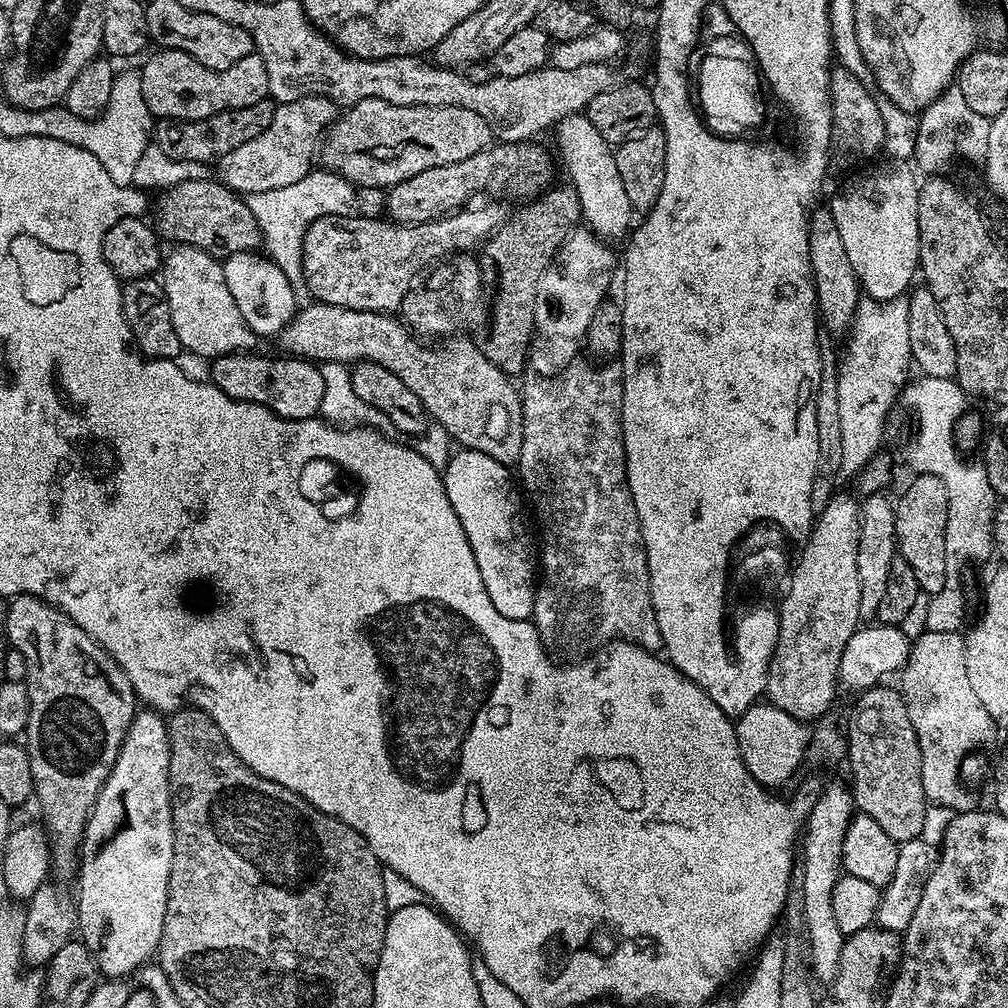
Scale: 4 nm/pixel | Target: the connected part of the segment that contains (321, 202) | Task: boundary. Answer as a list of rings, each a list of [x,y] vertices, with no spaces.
[[[322,168],[310,171],[307,176],[290,186],[264,192],[252,193],[245,197],[247,208],[258,222],[261,241],[273,260],[290,282],[292,288],[307,287],[301,268],[301,252],[304,249],[305,230],[316,220],[326,216],[349,216],[358,202],[355,185],[335,172]]]

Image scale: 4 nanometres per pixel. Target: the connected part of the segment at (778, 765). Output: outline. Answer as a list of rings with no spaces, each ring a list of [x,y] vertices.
[[[757,702],[737,719],[735,725],[743,762],[746,764],[751,776],[764,787],[775,788],[774,786],[786,783],[793,776],[800,762],[803,763],[811,740],[811,731],[803,721],[794,719],[792,715],[786,714],[784,710],[778,710],[777,707],[767,702]]]

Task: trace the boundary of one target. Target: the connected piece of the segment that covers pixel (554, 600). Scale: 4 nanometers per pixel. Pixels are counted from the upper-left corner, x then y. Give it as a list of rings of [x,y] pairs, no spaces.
[[[600,362],[595,368],[592,364],[572,364],[557,380],[540,380],[523,389],[524,422],[521,423],[522,450],[518,461],[520,480],[526,493],[527,503],[536,511],[538,528],[538,564],[542,575],[538,580],[536,601],[530,617],[536,625],[536,632],[540,636],[540,643],[545,649],[557,648],[560,652],[580,652],[588,654],[602,644],[613,640],[630,640],[641,648],[656,650],[661,647],[658,622],[654,618],[654,606],[650,598],[650,570],[646,550],[642,542],[642,530],[638,526],[638,514],[634,510],[634,502],[630,498],[628,489],[628,475],[626,474],[626,454],[624,453],[624,427],[622,426],[622,390],[624,389],[624,372],[619,363]]]

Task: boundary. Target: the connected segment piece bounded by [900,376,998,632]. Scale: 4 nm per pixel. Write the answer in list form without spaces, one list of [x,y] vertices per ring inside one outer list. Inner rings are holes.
[[[919,377],[920,380],[911,381],[901,393],[901,403],[914,412],[916,418],[916,434],[905,452],[907,464],[912,472],[917,475],[928,475],[937,477],[947,488],[948,506],[946,522],[946,581],[943,590],[938,594],[929,597],[930,602],[927,608],[926,629],[934,632],[960,632],[966,618],[966,596],[964,594],[964,582],[962,572],[968,561],[986,560],[993,557],[995,542],[993,536],[993,521],[998,498],[986,478],[983,463],[962,462],[956,454],[956,443],[954,438],[954,427],[956,421],[965,415],[964,400],[966,394],[957,384],[955,379],[940,379],[930,377]]]

